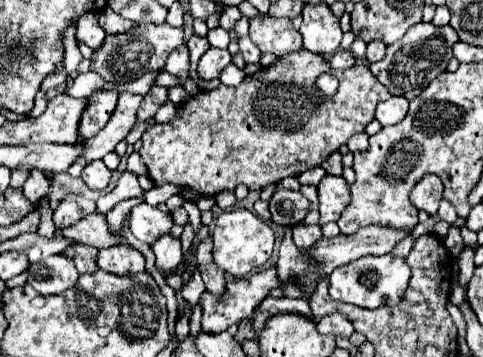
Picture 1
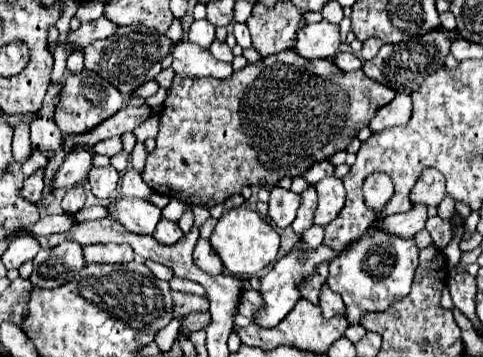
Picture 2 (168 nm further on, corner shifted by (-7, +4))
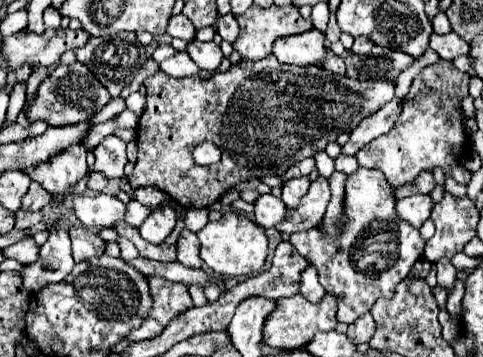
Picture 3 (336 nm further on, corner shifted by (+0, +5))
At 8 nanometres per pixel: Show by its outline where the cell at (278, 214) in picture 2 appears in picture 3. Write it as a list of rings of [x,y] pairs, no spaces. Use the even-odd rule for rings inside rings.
[[[261,194],[257,200],[255,200],[255,222],[263,228],[273,228],[275,224],[279,224],[283,218],[285,218],[285,204],[275,198],[273,194]]]

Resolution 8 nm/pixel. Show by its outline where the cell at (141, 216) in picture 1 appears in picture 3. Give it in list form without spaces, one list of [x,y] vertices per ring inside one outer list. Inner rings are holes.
[[[73,196],[75,216],[89,228],[107,228],[113,222],[125,218],[125,204],[115,196]]]

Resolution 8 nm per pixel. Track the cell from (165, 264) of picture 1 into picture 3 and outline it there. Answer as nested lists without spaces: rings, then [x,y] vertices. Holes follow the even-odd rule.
[[[163,206],[153,210],[147,220],[139,226],[139,232],[143,236],[143,240],[151,242],[151,244],[161,244],[175,228],[177,224],[177,216],[183,216],[187,210],[181,206]]]

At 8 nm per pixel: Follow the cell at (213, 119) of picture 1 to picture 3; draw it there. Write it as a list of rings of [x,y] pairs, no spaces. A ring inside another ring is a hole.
[[[273,56],[257,62],[241,60],[227,72],[215,74],[209,80],[201,80],[199,76],[173,78],[163,70],[157,70],[143,84],[147,88],[147,106],[137,126],[137,164],[129,176],[129,184],[131,188],[155,186],[185,208],[209,208],[239,182],[263,176],[281,176],[289,166],[325,150],[325,146],[335,142],[339,134],[351,132],[363,118],[371,116],[395,98],[395,82],[359,82],[317,66],[299,68],[279,64]],[[205,140],[213,142],[223,154],[215,166],[197,166],[193,162],[193,148]]]

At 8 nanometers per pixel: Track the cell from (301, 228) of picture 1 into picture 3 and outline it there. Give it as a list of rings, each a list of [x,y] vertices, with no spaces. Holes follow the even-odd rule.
[[[299,176],[299,178],[293,178],[293,180],[285,182],[283,184],[283,196],[281,196],[285,206],[287,208],[295,208],[299,204],[301,196],[305,196],[309,184],[311,184],[311,180],[307,176]]]

